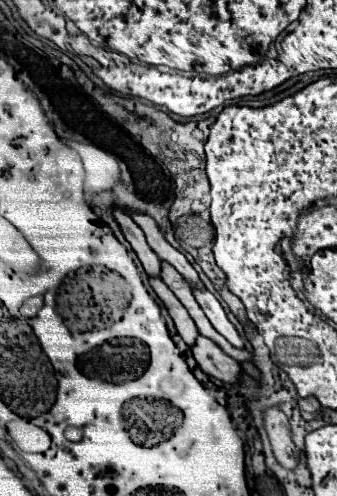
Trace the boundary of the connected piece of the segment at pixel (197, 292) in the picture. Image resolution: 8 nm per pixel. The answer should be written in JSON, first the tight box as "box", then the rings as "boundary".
{"box":[192,288,244,348],"boundary":[[[194,288],[192,294],[194,294],[196,302],[200,304],[200,308],[204,310],[204,314],[208,316],[210,324],[216,328],[216,332],[220,332],[232,346],[244,348],[242,338],[238,336],[238,332],[236,332],[236,328],[232,326],[232,322],[226,318],[226,312],[224,312],[222,304],[218,302],[218,298],[216,298],[212,292],[204,290],[204,288]]]}

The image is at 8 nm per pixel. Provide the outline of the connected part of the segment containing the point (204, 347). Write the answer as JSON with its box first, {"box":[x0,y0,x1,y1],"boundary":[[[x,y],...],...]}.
{"box":[190,334,240,384],"boundary":[[[198,334],[196,344],[190,350],[192,350],[192,356],[198,362],[198,366],[208,376],[214,376],[214,378],[228,382],[228,384],[238,382],[240,364],[234,358],[230,358],[226,352],[222,352],[222,348],[214,340]]]}

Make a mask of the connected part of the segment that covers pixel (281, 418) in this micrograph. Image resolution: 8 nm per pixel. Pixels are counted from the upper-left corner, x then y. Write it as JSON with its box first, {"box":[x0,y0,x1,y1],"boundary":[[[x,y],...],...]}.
{"box":[264,406,298,470],"boundary":[[[274,406],[266,408],[264,410],[264,428],[266,428],[266,434],[270,438],[270,446],[272,446],[272,452],[274,452],[276,460],[288,470],[296,468],[298,450],[292,444],[288,418],[284,416],[284,412],[274,408]]]}

